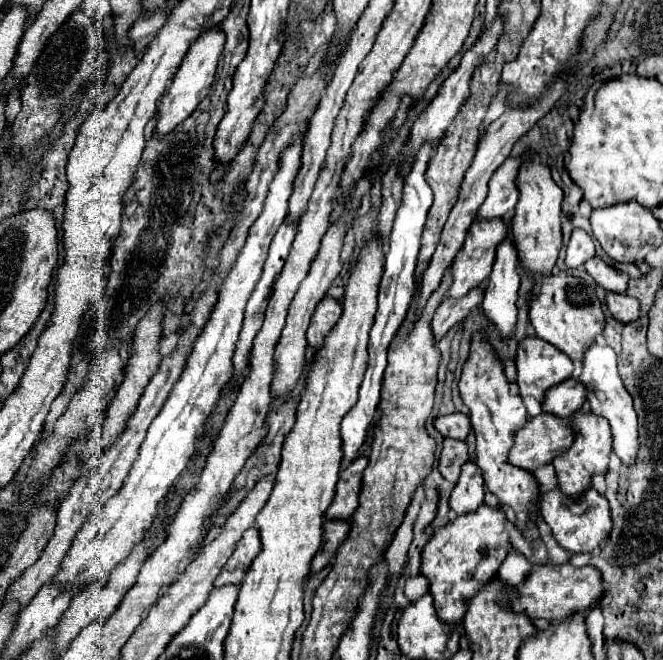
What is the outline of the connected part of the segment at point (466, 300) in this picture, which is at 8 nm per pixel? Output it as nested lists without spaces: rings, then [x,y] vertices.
[[[472,289],[468,295],[464,295],[462,299],[444,299],[442,305],[436,309],[434,319],[432,319],[432,335],[434,341],[440,341],[450,327],[454,327],[456,323],[464,321],[464,317],[482,303],[482,291],[480,289]]]

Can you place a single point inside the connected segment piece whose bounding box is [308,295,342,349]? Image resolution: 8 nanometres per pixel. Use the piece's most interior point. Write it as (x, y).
(328, 310)

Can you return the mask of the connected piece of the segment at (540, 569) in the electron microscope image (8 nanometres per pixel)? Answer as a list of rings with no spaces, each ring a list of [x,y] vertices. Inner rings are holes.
[[[546,563],[546,565],[534,565],[528,577],[512,589],[516,591],[516,603],[512,603],[516,611],[526,611],[530,619],[554,621],[554,619],[566,619],[574,613],[584,615],[586,607],[596,597],[602,595],[602,577],[600,571],[590,565],[576,569],[570,563],[562,563],[562,565]]]

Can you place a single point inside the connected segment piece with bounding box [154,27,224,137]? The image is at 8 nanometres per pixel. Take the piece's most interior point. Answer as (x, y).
(189, 87)

